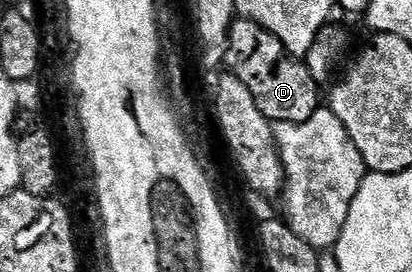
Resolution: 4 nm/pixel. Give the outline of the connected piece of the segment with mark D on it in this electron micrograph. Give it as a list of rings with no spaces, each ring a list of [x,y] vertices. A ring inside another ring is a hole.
[[[239,18],[232,22],[231,30],[227,33],[225,66],[230,73],[237,76],[237,80],[241,80],[241,84],[245,84],[245,88],[249,88],[249,92],[253,92],[253,100],[257,100],[257,108],[261,108],[263,115],[271,119],[272,123],[304,122],[309,120],[309,116],[313,116],[315,110],[320,109],[319,90],[321,90],[321,86],[315,81],[311,71],[302,61],[296,60],[288,54],[287,49],[281,44],[281,40],[277,40],[277,36],[273,36],[273,32],[261,28],[261,24],[257,24],[253,20]]]

